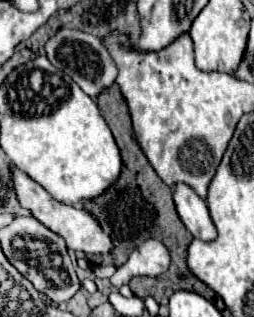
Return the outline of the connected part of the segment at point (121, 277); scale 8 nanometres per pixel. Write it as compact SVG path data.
M150 238L134 248L128 262L116 270L110 278L114 288L128 284L134 276L160 276L170 266L170 250L156 238Z

